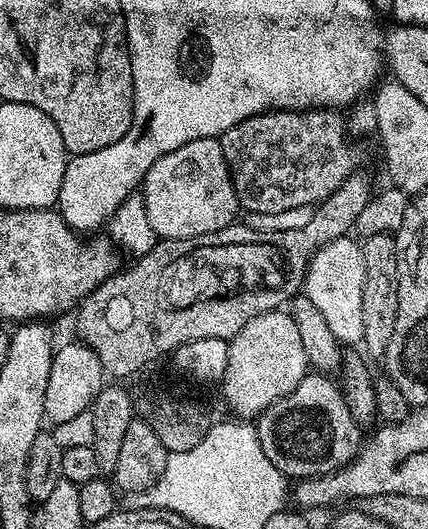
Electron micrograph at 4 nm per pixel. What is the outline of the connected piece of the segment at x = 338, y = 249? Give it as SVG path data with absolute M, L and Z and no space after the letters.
M344 237L337 241L329 241L311 259L311 264L307 267L307 278L305 280L305 294L313 305L317 305L318 311L325 317L325 322L329 324L329 329L333 329L333 337L337 337L340 344L363 342L363 330L365 321L361 317L361 301L365 293L365 257L363 248L358 242L354 243L354 238Z

